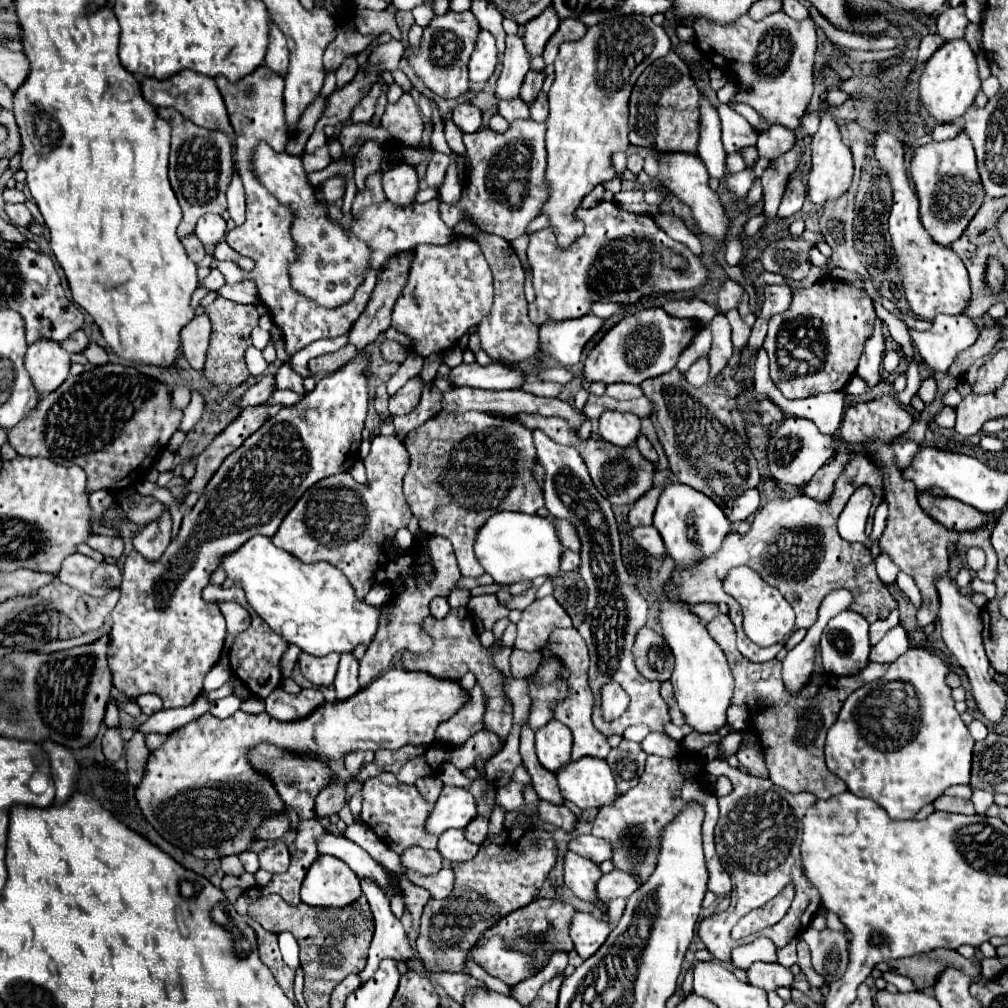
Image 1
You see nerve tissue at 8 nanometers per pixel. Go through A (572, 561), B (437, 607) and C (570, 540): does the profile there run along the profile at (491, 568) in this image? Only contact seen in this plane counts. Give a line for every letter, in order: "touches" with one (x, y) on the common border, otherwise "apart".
A: touches (559, 559)
B: apart
C: touches (557, 534)

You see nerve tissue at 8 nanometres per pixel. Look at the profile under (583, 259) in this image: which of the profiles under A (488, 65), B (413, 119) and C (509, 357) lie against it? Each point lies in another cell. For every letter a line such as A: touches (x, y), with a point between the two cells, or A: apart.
A: apart
B: apart
C: touches (530, 317)

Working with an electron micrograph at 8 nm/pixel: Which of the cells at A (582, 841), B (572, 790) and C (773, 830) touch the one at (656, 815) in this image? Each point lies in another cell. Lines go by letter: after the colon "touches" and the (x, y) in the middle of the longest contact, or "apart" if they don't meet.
A: touches (606, 841)
B: touches (608, 804)
C: touches (716, 850)

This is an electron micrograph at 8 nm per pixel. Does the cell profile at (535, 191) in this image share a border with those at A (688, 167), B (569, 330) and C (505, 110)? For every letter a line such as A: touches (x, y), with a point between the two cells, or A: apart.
A: apart
B: apart
C: touches (520, 120)

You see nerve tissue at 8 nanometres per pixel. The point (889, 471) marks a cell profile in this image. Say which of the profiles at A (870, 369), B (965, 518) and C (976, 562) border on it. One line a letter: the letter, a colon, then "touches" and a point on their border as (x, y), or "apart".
A: apart
B: touches (941, 523)
C: touches (983, 551)

